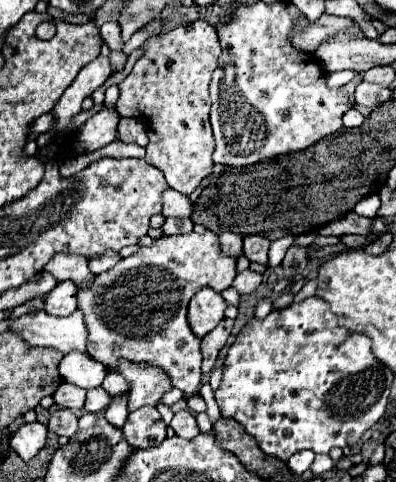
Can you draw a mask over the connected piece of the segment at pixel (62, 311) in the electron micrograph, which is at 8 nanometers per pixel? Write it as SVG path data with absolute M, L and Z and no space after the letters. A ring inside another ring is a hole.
M59 282L43 300L43 310L51 316L69 316L77 310L77 288L73 282Z

